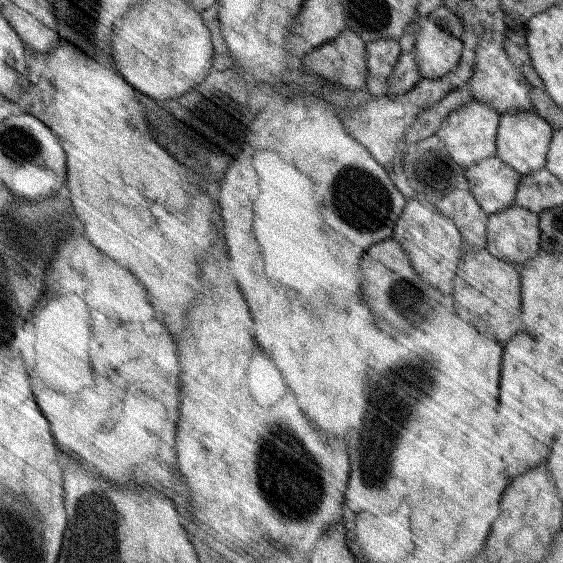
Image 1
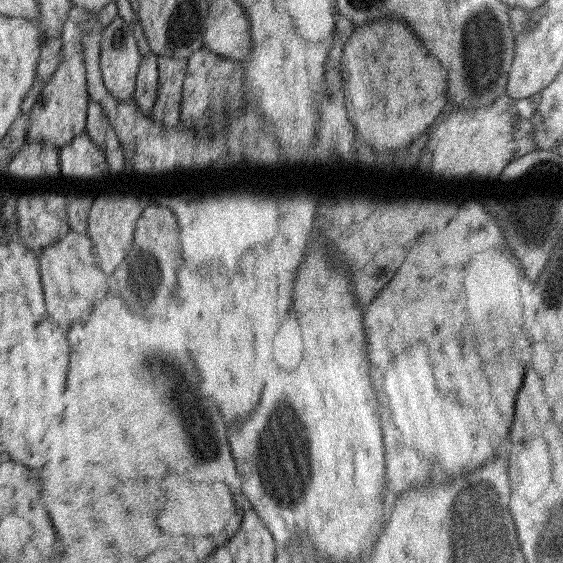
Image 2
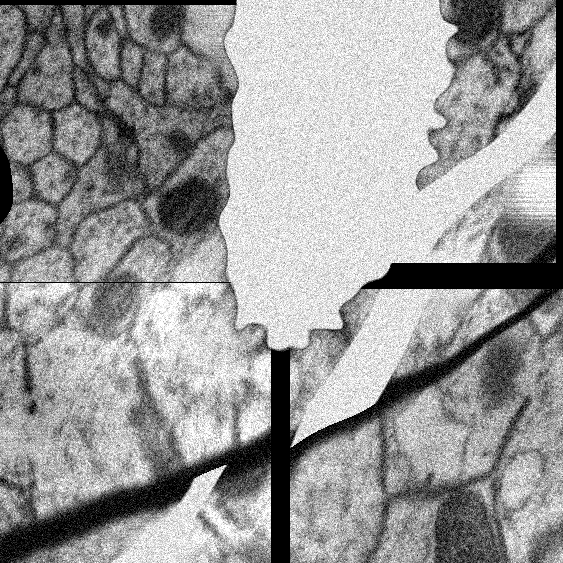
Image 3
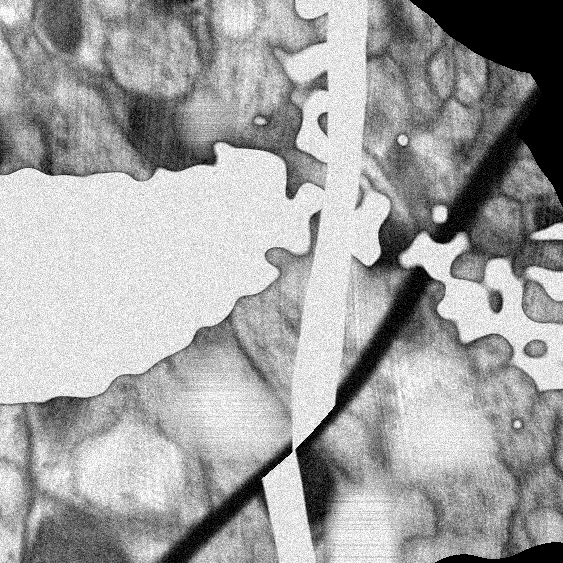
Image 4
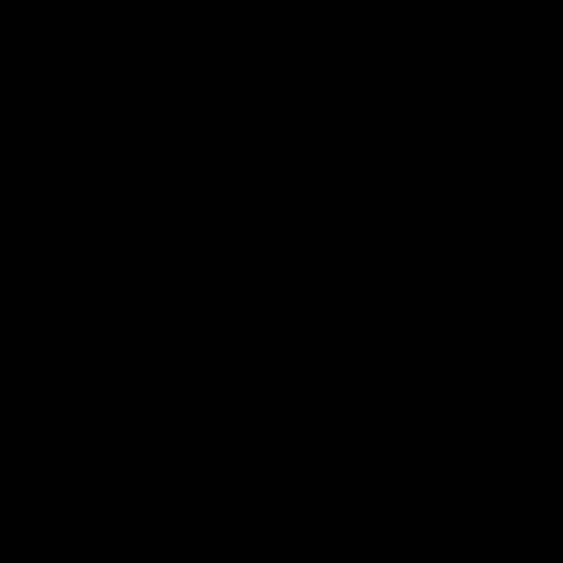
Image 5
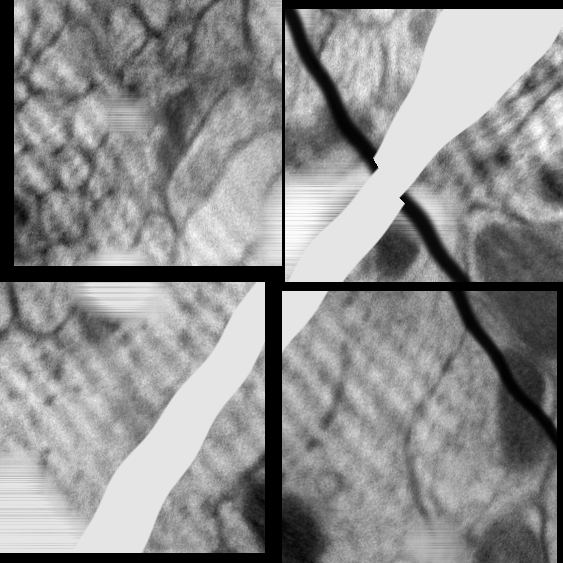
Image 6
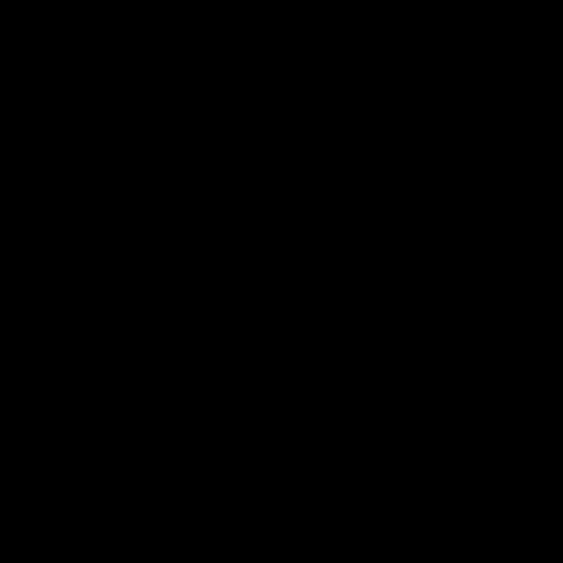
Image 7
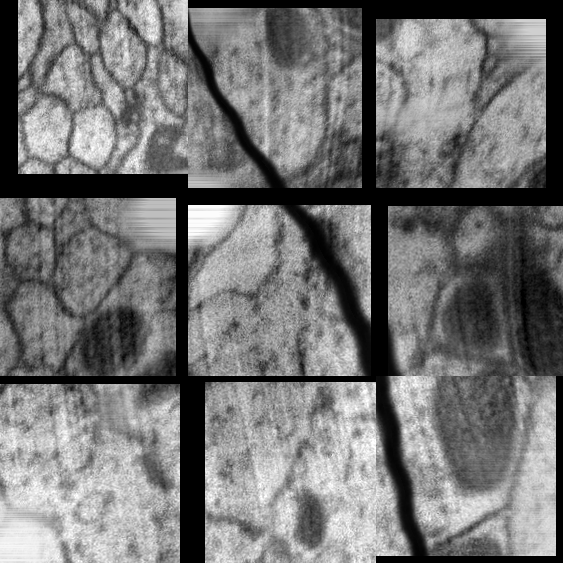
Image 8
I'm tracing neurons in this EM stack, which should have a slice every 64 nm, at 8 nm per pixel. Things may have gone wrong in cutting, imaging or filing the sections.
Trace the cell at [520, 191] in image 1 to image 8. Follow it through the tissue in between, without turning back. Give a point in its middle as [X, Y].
[4, 209]

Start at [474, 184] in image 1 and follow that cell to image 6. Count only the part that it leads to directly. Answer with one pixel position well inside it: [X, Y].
[75, 168]

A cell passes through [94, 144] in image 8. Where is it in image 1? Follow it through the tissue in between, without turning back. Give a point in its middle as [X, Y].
[466, 134]

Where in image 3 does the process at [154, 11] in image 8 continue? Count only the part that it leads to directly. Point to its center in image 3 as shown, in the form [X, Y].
[133, 56]

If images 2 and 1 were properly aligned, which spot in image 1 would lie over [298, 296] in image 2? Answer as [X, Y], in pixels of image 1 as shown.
[248, 335]

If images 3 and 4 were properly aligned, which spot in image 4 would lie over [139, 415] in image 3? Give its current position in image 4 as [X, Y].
[385, 411]

